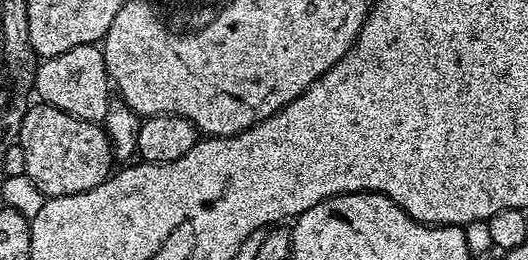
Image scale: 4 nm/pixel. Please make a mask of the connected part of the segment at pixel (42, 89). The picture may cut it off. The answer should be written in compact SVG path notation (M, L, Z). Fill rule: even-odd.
M84 44L58 56L44 57L37 65L32 91L40 103L55 106L55 110L63 110L63 114L71 114L80 120L101 124L107 118L111 99L111 81L104 51L97 44Z

